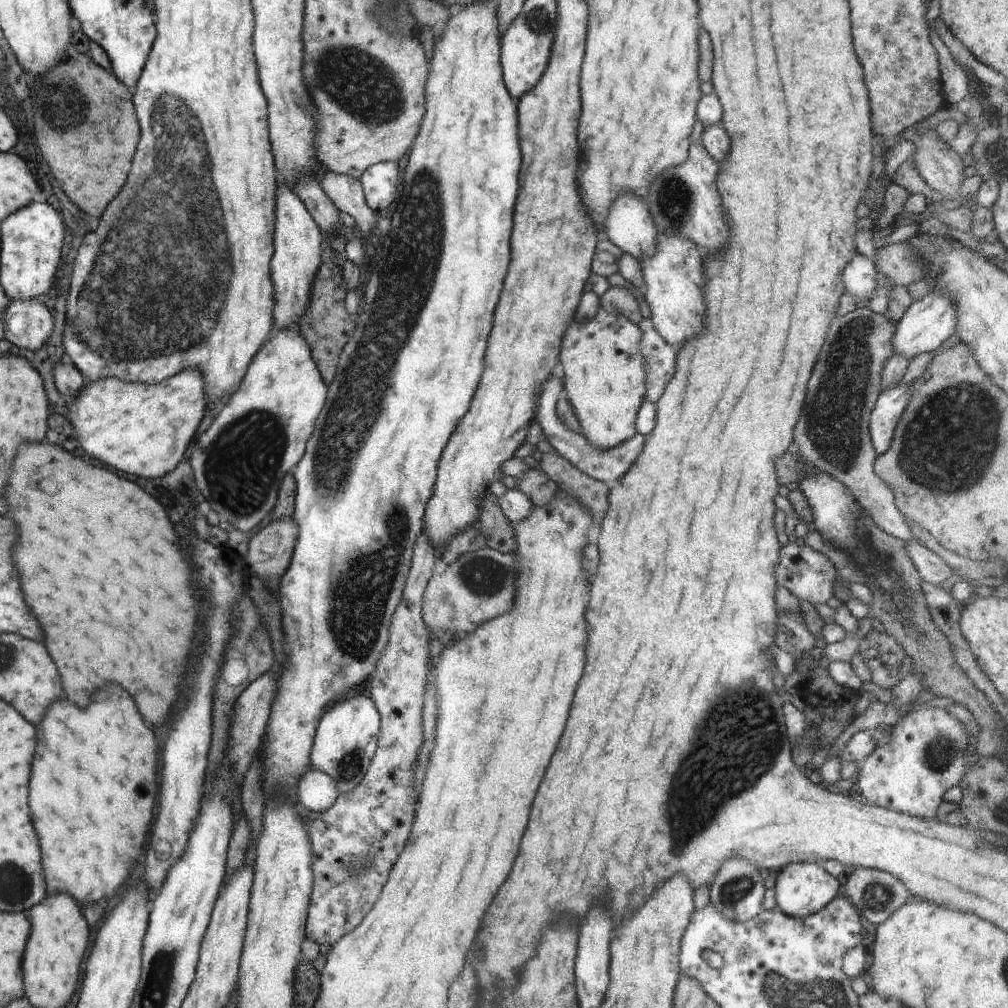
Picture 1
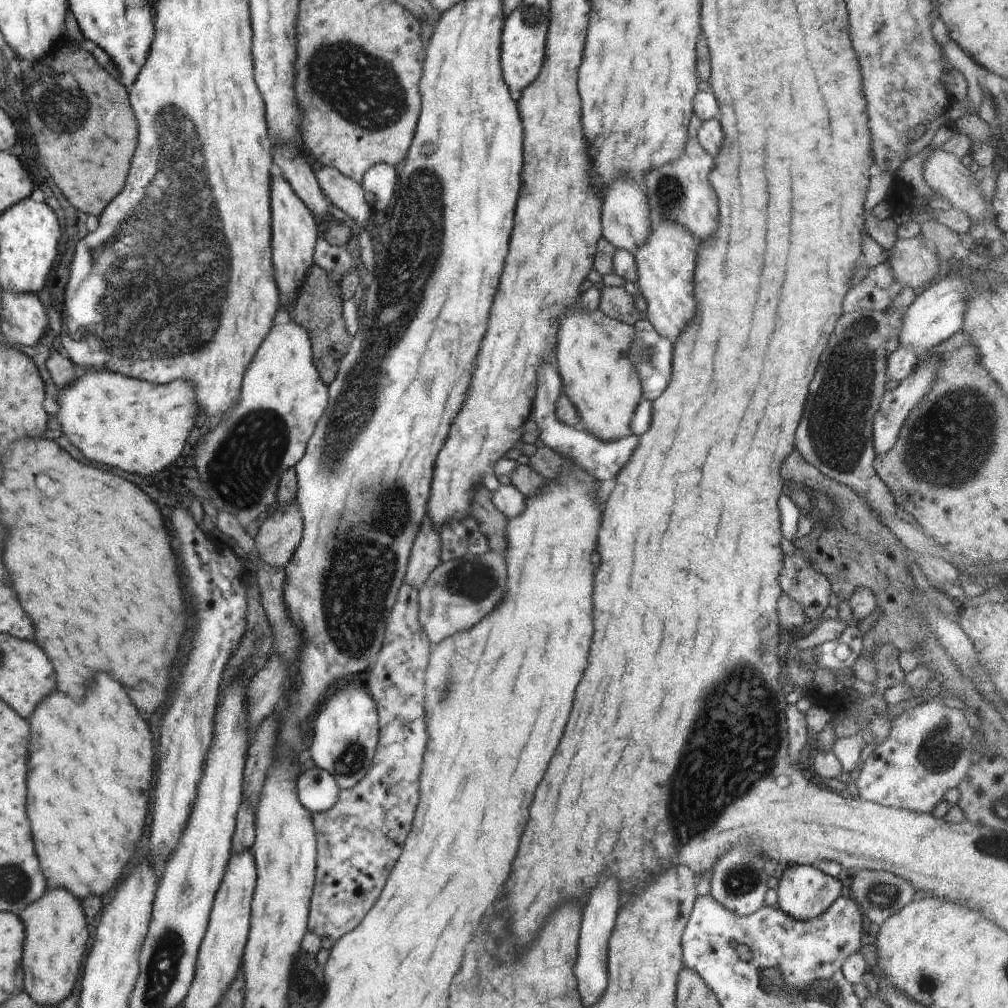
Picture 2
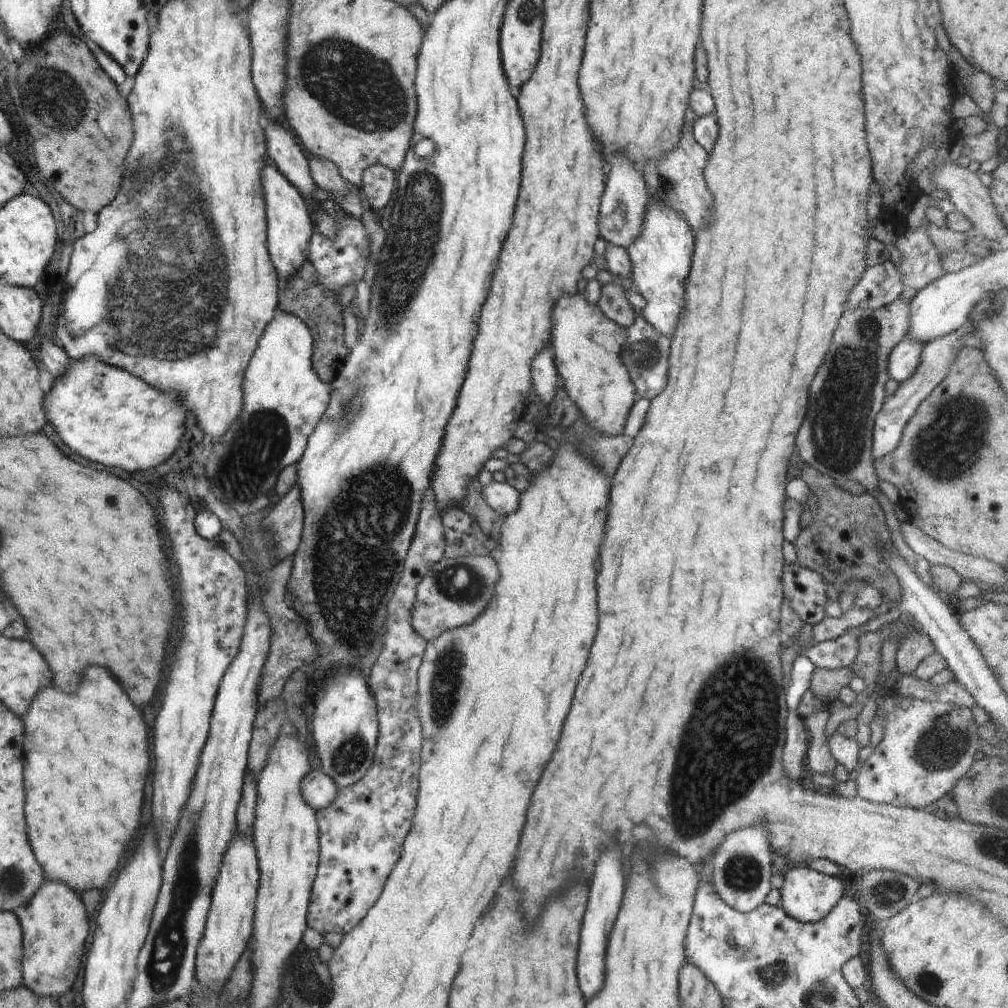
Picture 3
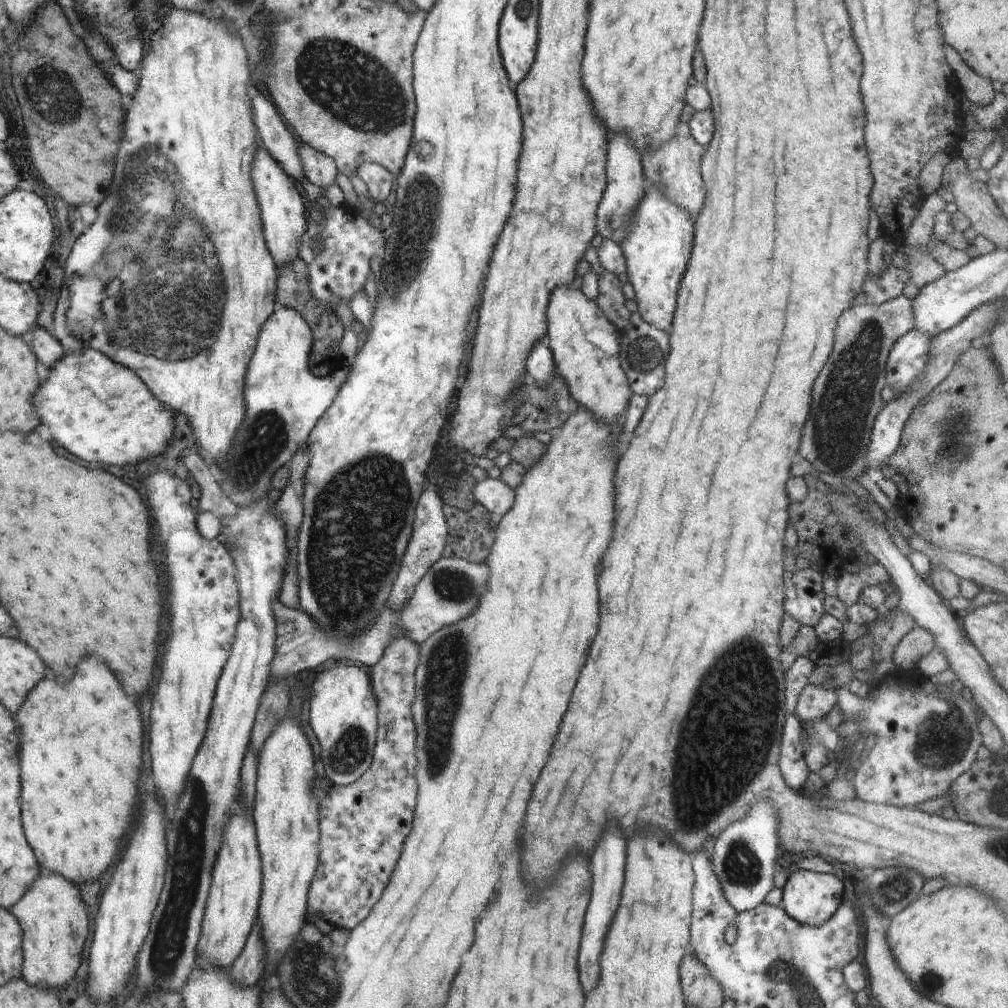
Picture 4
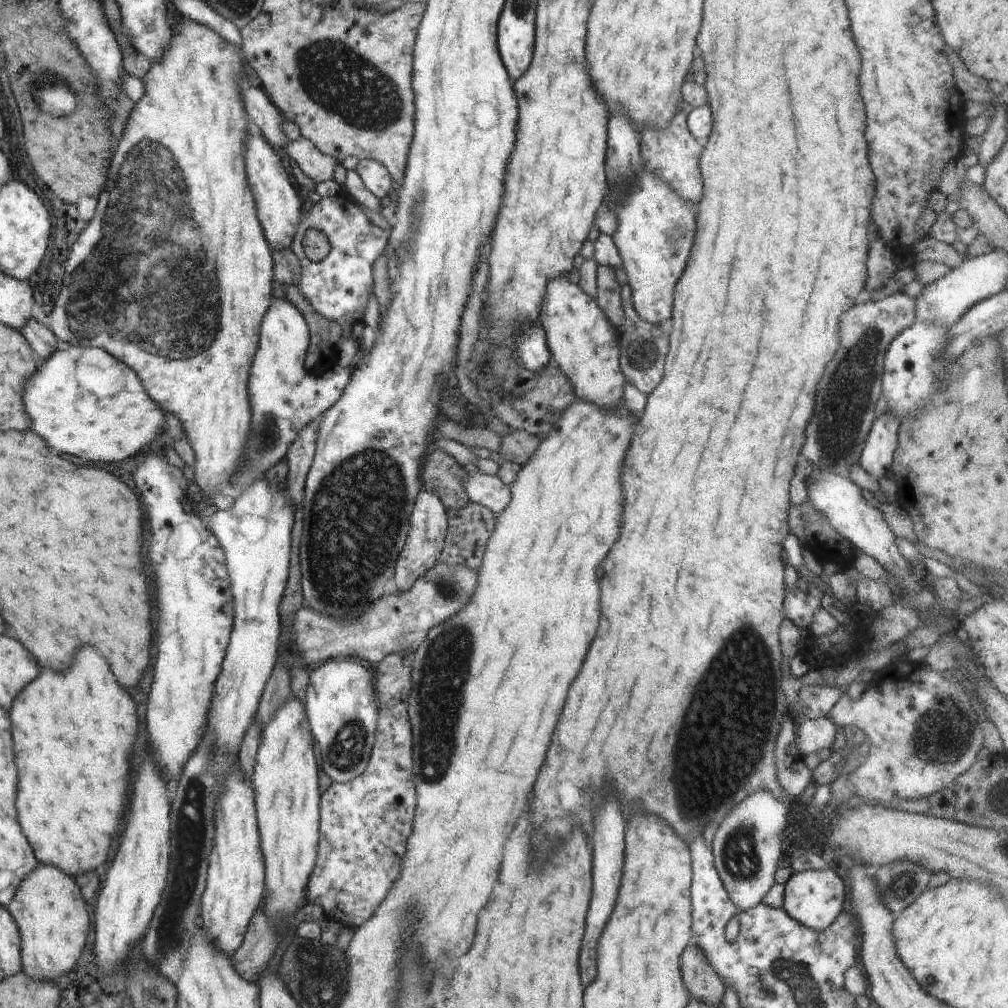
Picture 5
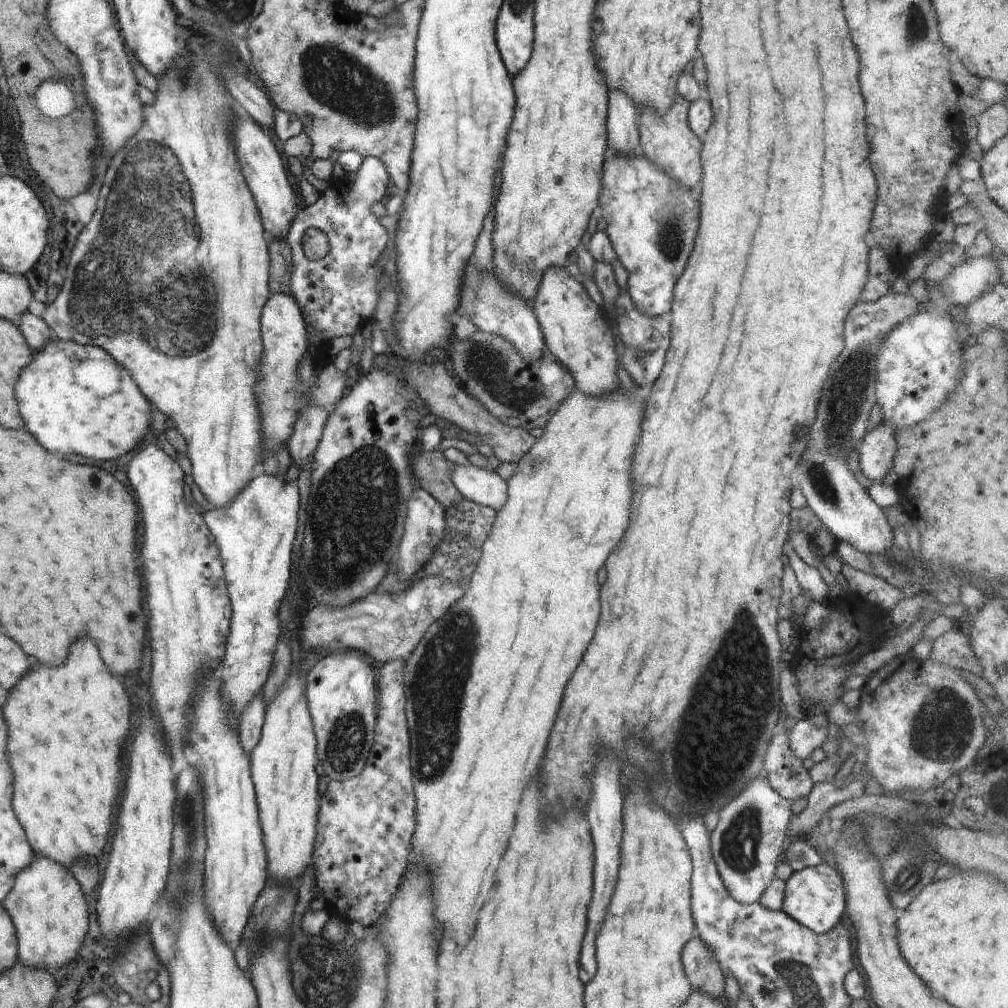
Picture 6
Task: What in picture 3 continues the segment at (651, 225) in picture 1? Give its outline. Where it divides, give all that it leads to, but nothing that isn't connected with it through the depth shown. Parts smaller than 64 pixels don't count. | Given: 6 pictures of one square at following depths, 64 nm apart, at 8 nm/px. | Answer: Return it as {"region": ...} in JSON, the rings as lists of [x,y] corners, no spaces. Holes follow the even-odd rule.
{"region":[[[612,154],[605,164],[605,188],[598,215],[600,237],[614,246],[630,248],[642,232],[649,196],[641,169],[635,167],[624,154]]]}

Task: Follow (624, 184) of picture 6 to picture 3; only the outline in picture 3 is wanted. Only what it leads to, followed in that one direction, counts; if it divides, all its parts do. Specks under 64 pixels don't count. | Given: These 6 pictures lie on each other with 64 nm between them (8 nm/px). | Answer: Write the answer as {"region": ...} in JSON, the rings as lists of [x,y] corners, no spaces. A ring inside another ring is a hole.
{"region":[[[652,202],[652,204],[648,203],[640,236],[634,240],[634,244],[630,244],[630,248],[627,248],[632,262],[632,276],[628,284],[646,300],[641,315],[660,334],[669,338],[674,336],[678,318],[686,304],[684,292],[686,292],[686,279],[692,266],[694,245],[695,237],[692,229],[682,218],[682,214]]]}

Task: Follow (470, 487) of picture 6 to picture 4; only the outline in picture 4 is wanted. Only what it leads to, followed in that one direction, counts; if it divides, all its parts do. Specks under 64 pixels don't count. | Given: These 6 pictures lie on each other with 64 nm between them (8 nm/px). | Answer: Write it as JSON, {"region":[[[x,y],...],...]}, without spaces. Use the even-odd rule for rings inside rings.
{"region":[[[487,477],[474,484],[474,498],[488,512],[491,512],[495,519],[510,512],[514,504],[514,497],[513,489],[501,480]]]}

